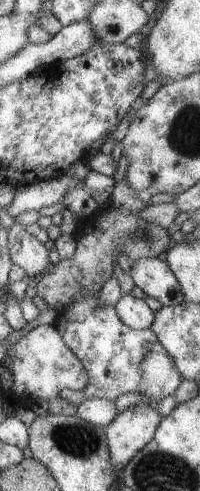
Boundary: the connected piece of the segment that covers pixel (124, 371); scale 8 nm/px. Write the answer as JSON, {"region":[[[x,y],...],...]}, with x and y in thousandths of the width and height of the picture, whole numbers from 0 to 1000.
{"region":[[[430,605],[360,617],[330,631],[300,633],[305,650],[280,660],[330,705],[400,731],[435,758],[440,778],[410,794],[310,792],[300,811],[340,815],[360,823],[395,825],[440,813],[530,813],[575,817],[590,807],[675,798],[720,807],[740,821],[755,811],[830,811],[870,802],[890,784],[910,778],[910,764],[875,747],[860,727],[800,701],[760,670],[680,672],[630,664],[590,644],[575,625],[520,625],[495,619],[480,605]]]}

